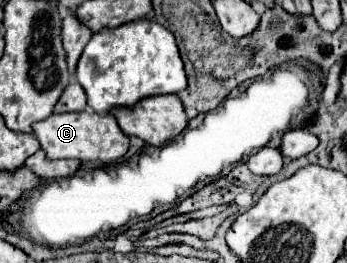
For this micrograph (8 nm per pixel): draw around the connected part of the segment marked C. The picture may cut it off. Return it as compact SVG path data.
M91 109L79 113L53 113L51 117L33 125L33 135L39 139L47 159L77 159L81 163L115 163L129 149L129 137L121 131L113 115L99 115Z

